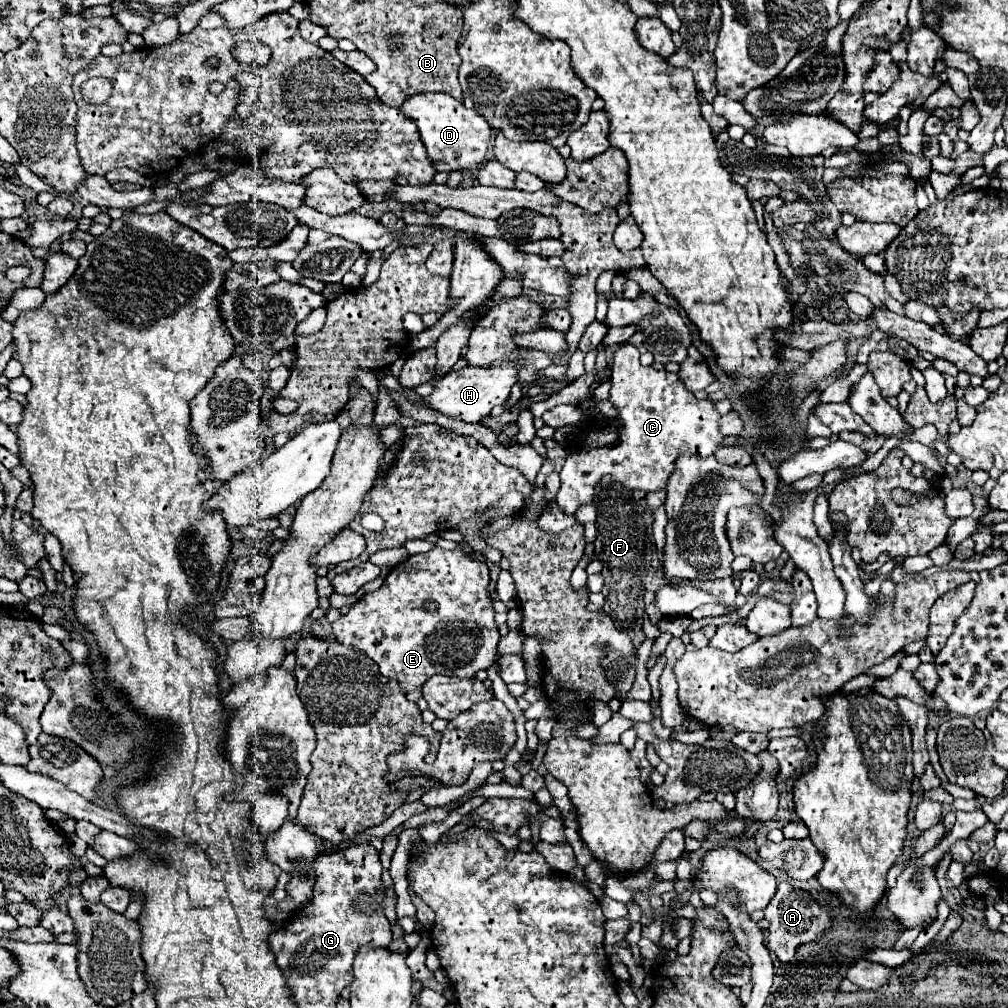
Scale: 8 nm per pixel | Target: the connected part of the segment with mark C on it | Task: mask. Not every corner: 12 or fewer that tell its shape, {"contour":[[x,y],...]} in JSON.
{"contour":[[623,345],[617,441],[577,447],[555,503],[575,515],[613,475],[661,491],[675,459],[723,445],[721,415]]}

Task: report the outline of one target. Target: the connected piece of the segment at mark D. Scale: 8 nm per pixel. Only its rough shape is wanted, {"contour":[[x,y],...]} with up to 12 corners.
{"contour":[[419,93],[401,111],[435,171],[487,163],[489,123],[447,93]]}

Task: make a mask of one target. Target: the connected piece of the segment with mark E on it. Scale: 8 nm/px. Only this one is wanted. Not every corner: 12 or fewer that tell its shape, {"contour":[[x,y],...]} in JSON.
{"contour":[[433,547],[331,623],[403,693],[497,659],[489,567]]}

